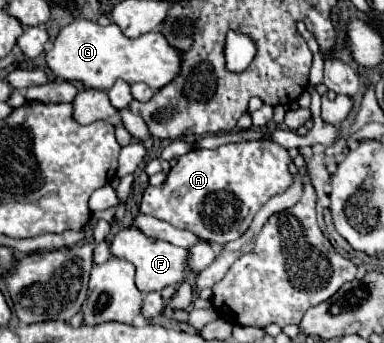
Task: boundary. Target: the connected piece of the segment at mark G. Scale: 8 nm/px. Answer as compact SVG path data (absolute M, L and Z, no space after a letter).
M75 19L63 27L47 51L47 65L55 77L77 81L91 89L107 91L117 79L133 83L147 83L151 89L161 89L181 73L181 51L171 47L161 31L149 31L137 39L125 37L119 25L101 27L95 21Z

